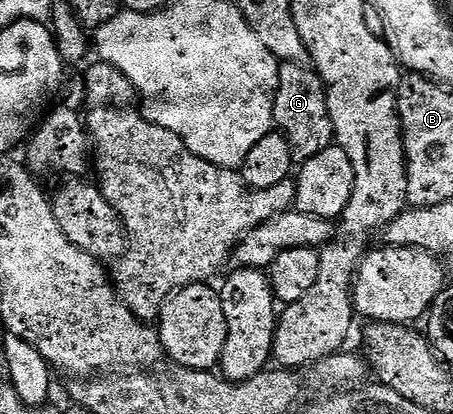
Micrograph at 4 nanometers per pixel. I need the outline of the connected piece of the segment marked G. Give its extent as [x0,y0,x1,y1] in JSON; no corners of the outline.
[274,62,335,163]

